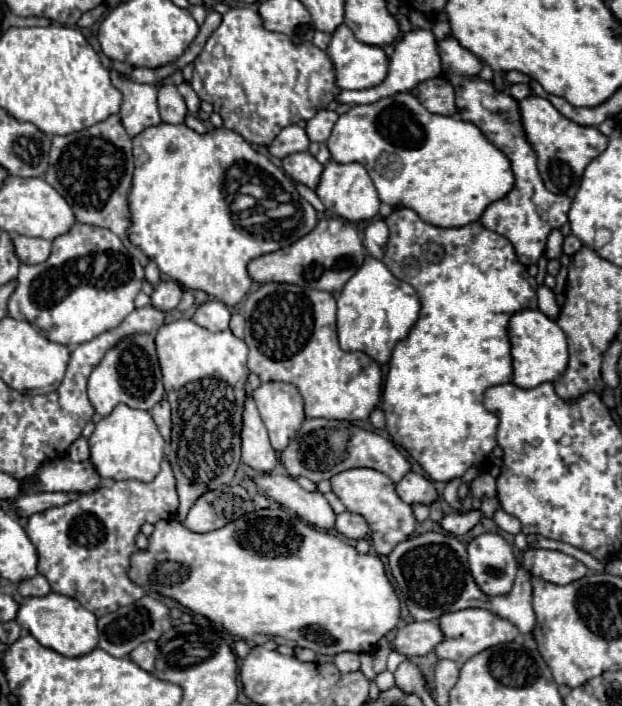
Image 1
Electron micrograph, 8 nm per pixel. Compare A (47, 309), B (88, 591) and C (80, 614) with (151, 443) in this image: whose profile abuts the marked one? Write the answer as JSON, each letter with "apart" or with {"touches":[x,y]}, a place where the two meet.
{"A":"apart","B":{"touches":[138,479]},"C":"apart"}

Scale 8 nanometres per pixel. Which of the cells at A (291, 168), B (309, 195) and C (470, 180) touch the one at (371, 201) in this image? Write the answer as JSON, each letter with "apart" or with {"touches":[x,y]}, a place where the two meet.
{"A":{"touches":[319,177]},"B":{"touches":[321,201]},"C":{"touches":[367,173]}}

